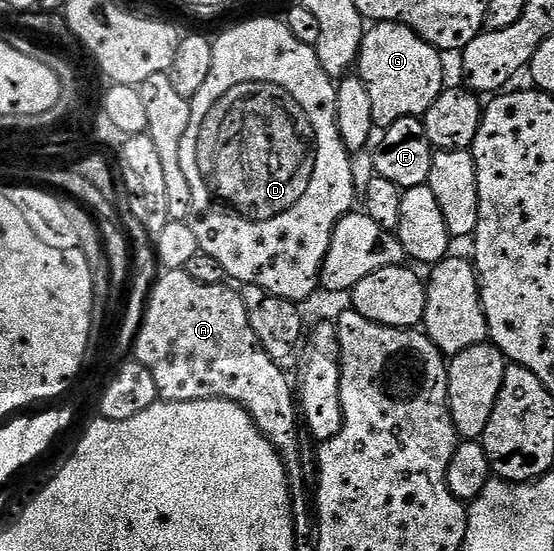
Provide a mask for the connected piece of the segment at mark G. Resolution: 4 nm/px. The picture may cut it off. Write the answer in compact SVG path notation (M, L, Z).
M381 21L372 24L364 32L363 42L359 48L357 75L365 83L365 91L369 91L369 107L373 107L373 120L380 130L388 129L402 117L423 117L429 111L429 107L433 107L433 103L445 88L443 57L444 54L440 50L430 45L408 25Z

